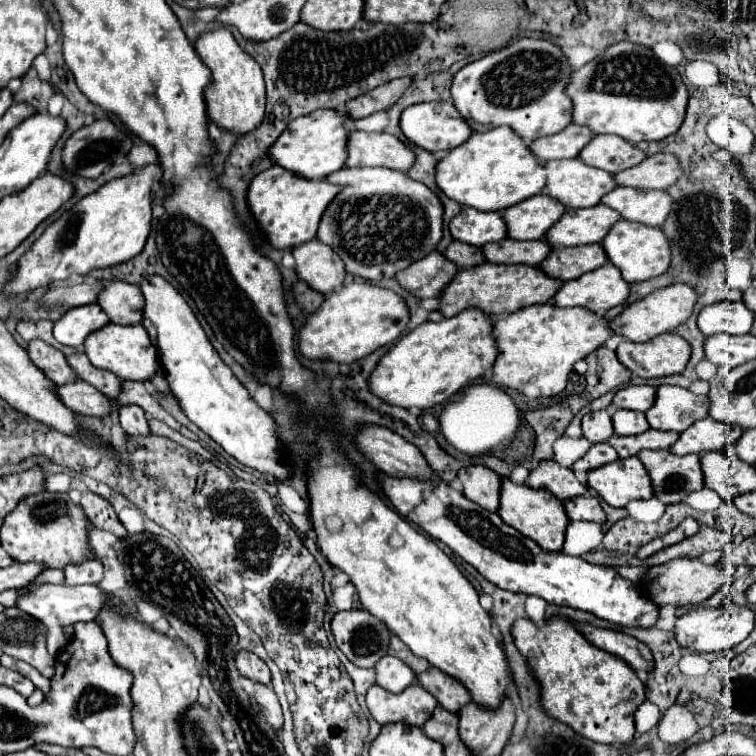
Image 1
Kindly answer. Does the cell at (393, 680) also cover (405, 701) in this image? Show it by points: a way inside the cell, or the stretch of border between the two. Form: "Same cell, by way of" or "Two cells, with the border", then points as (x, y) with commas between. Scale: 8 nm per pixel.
Two cells, with the border (375, 685), (380, 686), (386, 692), (399, 694), (416, 682)

